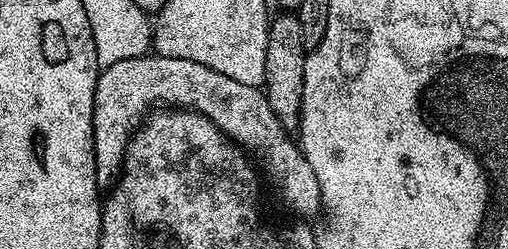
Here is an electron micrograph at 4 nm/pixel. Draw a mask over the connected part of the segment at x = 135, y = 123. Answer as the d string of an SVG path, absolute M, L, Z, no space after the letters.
M145 55L135 57L134 59L122 59L113 65L105 65L100 70L100 78L96 81L96 90L94 91L94 163L96 164L96 181L102 187L108 187L115 182L124 159L124 152L128 146L128 141L133 133L140 128L145 117L148 116L153 107L179 107L181 109L193 109L195 113L206 115L224 134L236 142L245 153L254 158L255 164L262 170L263 176L269 177L272 180L272 185L276 188L276 193L293 209L296 213L301 213L301 218L308 219L311 213L320 213L322 206L320 203L320 188L318 187L318 177L314 175L313 169L310 168L310 163L306 159L306 155L300 150L299 144L294 140L293 134L289 130L282 127L282 123L278 119L278 115L274 115L274 111L270 111L270 103L267 97L264 96L263 88L247 85L246 83L238 83L238 79L230 79L230 75L222 75L222 71L214 71L214 67L206 67L206 63L194 63L194 59L174 59L173 57L162 57L159 55Z

